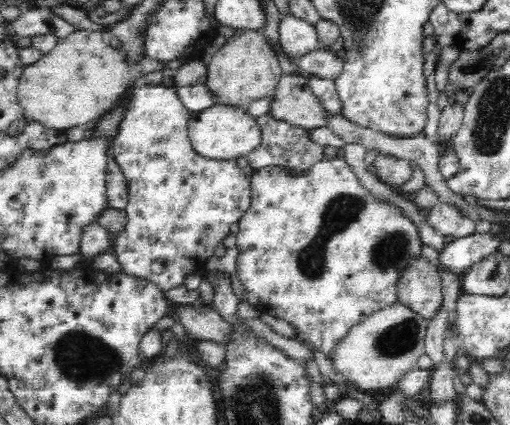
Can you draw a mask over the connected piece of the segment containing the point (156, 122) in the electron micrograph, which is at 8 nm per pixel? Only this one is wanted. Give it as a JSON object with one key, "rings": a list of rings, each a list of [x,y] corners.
{"rings":[[[141,84],[137,87],[132,100],[128,103],[128,108],[120,123],[119,131],[114,137],[109,149],[109,151],[111,151],[111,156],[115,159],[115,163],[117,163],[121,172],[123,172],[123,176],[125,176],[125,184],[127,184],[128,192],[127,205],[123,207],[127,221],[125,221],[123,229],[115,233],[112,253],[115,255],[116,261],[123,273],[138,276],[141,279],[145,279],[147,282],[153,282],[154,285],[159,287],[163,292],[183,286],[188,275],[195,273],[197,269],[205,267],[206,262],[214,255],[221,241],[230,234],[229,227],[231,227],[233,223],[238,223],[239,219],[243,217],[245,210],[248,209],[252,202],[249,179],[245,177],[243,170],[237,166],[237,160],[208,160],[205,156],[199,155],[193,149],[188,138],[188,121],[190,120],[190,115],[191,112],[183,107],[173,87],[160,86],[159,84]]]}

